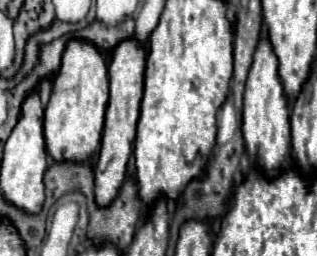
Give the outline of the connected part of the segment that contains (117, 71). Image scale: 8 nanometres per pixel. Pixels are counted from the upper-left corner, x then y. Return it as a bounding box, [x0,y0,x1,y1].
[95,40,147,208]

